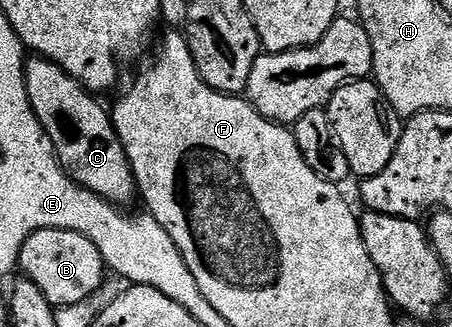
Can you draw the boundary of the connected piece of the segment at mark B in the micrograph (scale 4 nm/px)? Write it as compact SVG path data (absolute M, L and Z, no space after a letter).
M42 229L29 235L19 252L17 269L22 276L41 287L41 295L49 299L52 307L89 299L89 295L100 289L105 280L101 251L97 251L97 247L93 247L85 235L77 235L77 231L68 229Z

